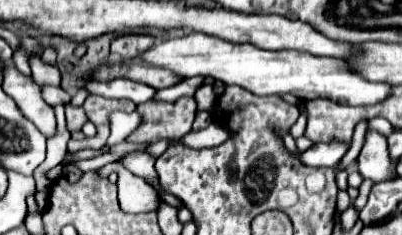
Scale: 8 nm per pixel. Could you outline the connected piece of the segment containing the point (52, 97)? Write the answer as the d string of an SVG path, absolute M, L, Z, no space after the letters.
M43 85L43 87L41 87L41 91L43 91L43 99L45 99L49 105L57 105L57 103L65 105L67 101L71 101L71 95L69 95L69 93L65 93L61 87Z

